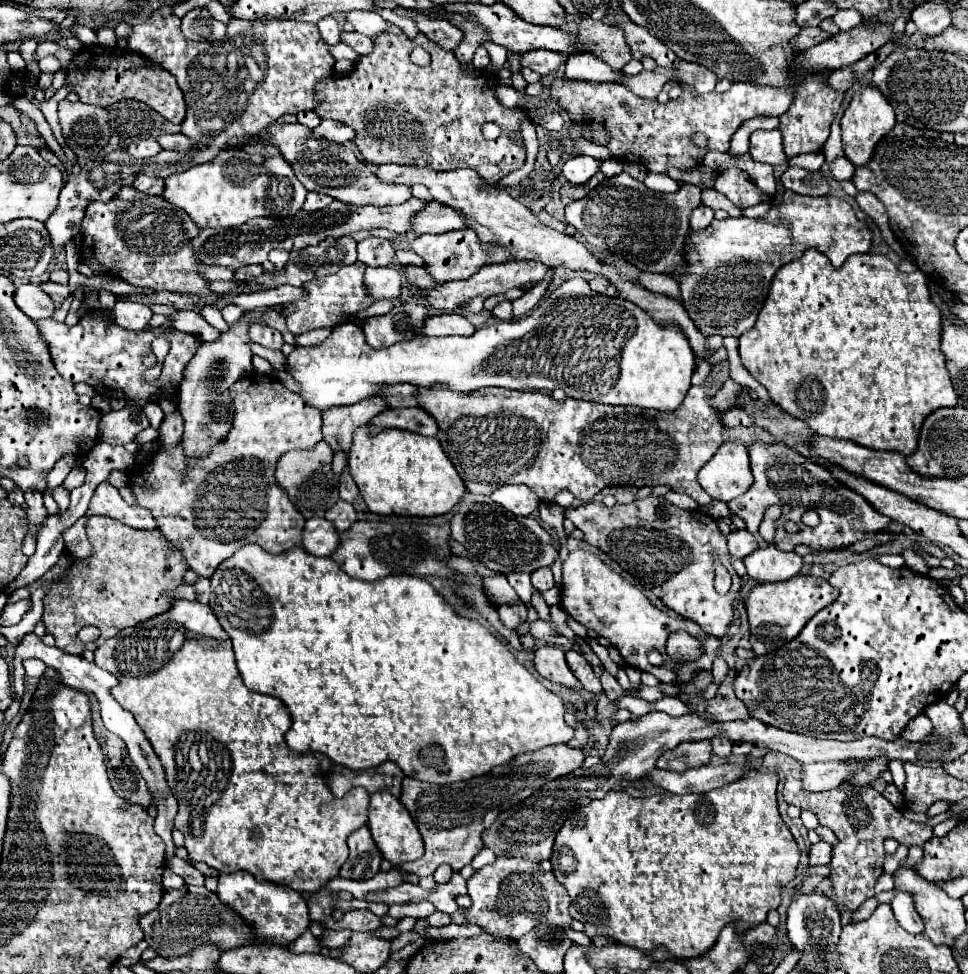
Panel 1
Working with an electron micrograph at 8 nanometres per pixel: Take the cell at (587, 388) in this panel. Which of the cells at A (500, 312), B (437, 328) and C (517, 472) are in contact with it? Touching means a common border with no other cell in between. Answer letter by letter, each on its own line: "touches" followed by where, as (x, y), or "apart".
A: touches (503, 320)
B: touches (449, 335)
C: touches (630, 405)

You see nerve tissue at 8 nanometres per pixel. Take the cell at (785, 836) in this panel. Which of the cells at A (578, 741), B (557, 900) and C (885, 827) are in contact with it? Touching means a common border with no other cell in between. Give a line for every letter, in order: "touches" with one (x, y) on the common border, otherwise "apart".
A: apart
B: touches (566, 892)
C: touches (770, 769)

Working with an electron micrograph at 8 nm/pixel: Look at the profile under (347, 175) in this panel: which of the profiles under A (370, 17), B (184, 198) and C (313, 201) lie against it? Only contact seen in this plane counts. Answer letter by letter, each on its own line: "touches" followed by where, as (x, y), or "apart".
A: apart
B: touches (293, 172)
C: touches (322, 193)

